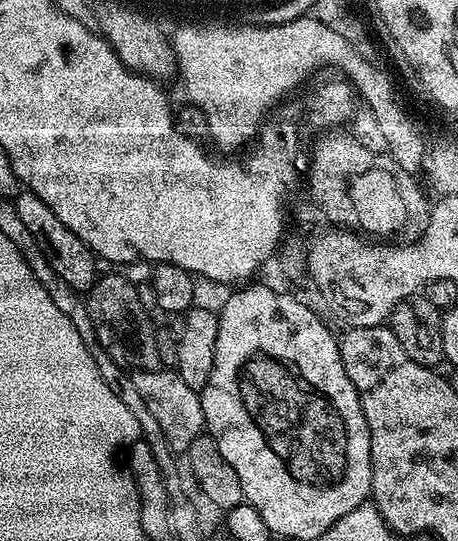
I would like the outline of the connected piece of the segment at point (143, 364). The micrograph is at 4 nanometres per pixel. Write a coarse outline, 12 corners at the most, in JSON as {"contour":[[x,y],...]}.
{"contour":[[123,276],[85,303],[98,347],[124,370],[160,367],[156,325]]}

